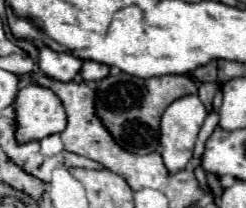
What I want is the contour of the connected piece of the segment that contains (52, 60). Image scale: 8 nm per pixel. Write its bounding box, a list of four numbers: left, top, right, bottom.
[39,47,83,81]

